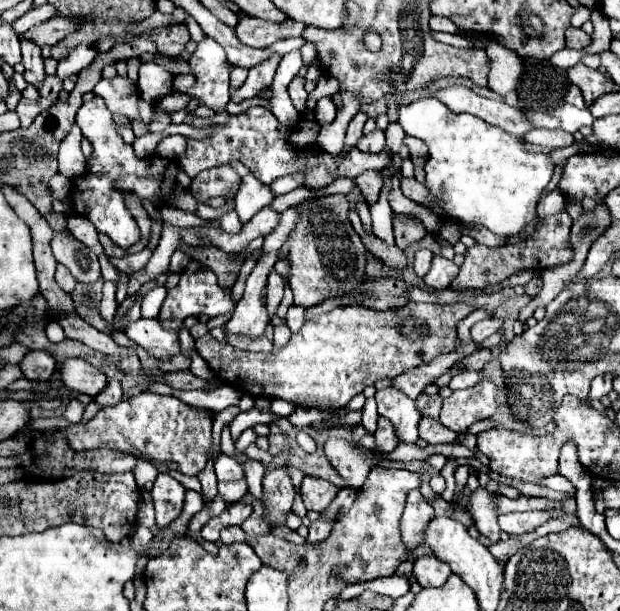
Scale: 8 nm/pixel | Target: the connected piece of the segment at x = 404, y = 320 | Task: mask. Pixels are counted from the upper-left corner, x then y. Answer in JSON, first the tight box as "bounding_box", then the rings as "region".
{"bounding_box":[195,303,473,411],"region":[[[407,303],[385,311],[363,305],[337,307],[307,321],[277,355],[241,351],[227,343],[217,343],[209,333],[195,341],[195,349],[217,373],[217,379],[245,395],[275,397],[297,407],[337,411],[367,385],[379,379],[393,379],[443,353],[451,353],[455,349],[457,323],[471,311],[473,307],[469,305],[433,303]]]}

